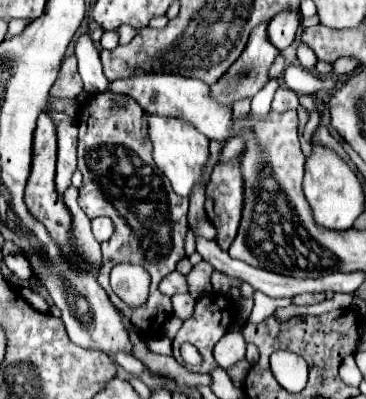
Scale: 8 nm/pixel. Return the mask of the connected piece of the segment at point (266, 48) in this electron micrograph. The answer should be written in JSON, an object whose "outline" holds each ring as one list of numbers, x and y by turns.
{"outline":[[260,23,260,27,252,29,240,59,218,83,210,87,218,101,232,105,236,99,254,97,268,81,268,69,272,65,272,43,268,43,266,27,268,23]]}

